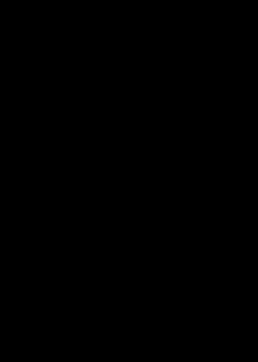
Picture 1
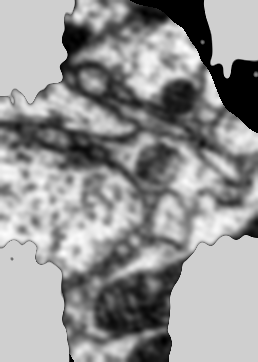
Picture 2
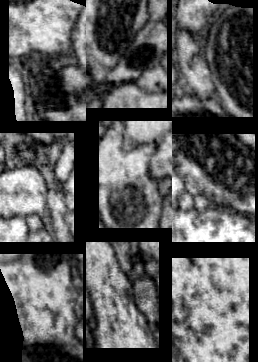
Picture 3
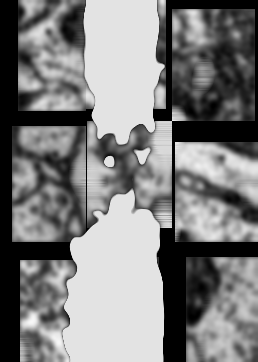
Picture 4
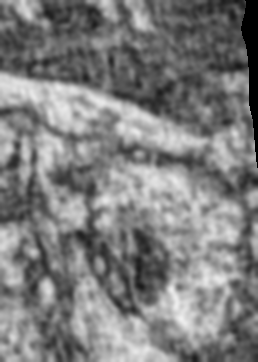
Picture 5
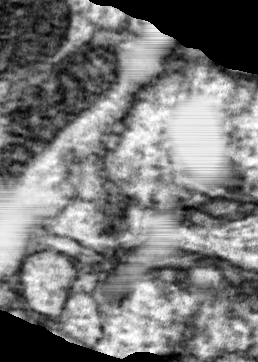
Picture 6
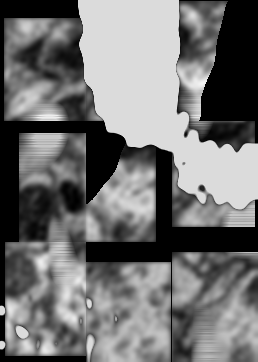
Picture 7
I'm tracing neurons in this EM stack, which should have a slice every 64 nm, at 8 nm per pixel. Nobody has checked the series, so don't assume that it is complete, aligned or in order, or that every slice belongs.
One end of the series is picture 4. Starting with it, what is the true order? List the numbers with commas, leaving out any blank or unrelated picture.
4, 5, 6, 2, 3, 7

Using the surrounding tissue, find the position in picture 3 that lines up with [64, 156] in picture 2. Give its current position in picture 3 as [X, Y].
[154, 284]

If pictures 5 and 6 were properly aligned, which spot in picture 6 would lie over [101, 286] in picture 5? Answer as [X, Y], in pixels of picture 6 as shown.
[223, 226]

